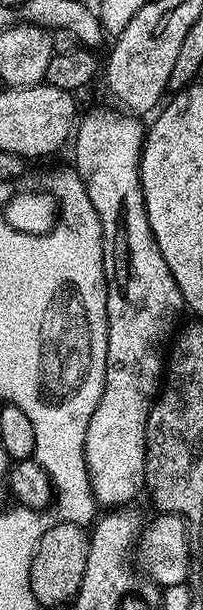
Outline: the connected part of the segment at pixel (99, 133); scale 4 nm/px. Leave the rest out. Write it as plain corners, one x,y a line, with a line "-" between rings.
113,109
90,110
83,118
81,115
72,134
73,169
82,179
88,200
92,200
92,208
96,208
96,216
100,216
104,256
102,267
106,270
108,292
108,356
104,392
100,396
100,404
95,405
96,412
92,412
92,420
88,420
88,432
84,440
84,456
94,500
102,508
117,508
133,503
134,497
143,493
146,484
148,416
164,378
163,355
167,353
168,343
179,325
178,317
182,310
184,314
182,293
168,264
164,264
164,256
160,256
160,248
152,236
146,215
140,180
144,126
138,123
141,121
137,117
127,116
121,109

